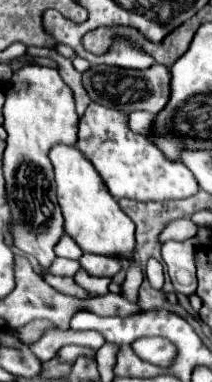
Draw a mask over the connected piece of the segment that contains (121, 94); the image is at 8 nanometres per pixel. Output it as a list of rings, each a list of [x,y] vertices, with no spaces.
[[[154,64],[148,70],[90,66],[82,74],[82,84],[84,84],[88,96],[92,98],[92,102],[98,102],[106,108],[116,108],[122,112],[148,110],[152,114],[158,114],[166,106],[166,102],[170,100],[170,70],[162,64]]]

